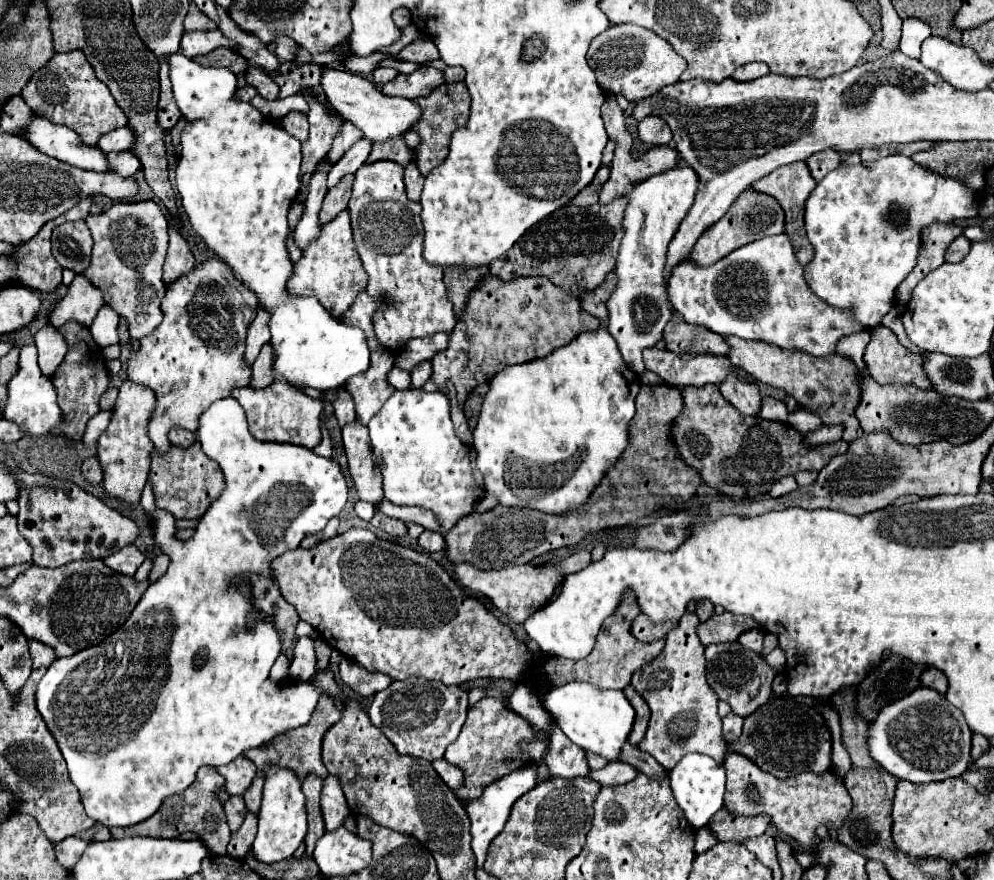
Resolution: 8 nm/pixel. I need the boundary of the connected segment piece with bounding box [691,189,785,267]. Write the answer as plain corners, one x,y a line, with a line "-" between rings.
745,189
745,193
741,193
741,197
737,197
737,201
729,207
729,213
725,213
725,217
717,221
717,225
701,233
701,237
697,239
697,245
693,245
691,259
703,267
709,267
721,257
729,255
731,251
747,245
749,241
757,241
761,237
779,235
779,233
785,233
785,213
781,205
765,193
759,193
755,189

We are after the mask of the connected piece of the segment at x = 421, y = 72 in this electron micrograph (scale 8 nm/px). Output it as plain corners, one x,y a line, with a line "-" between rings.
419,67
409,75
399,73
393,81
383,85
385,95
395,95
395,97
407,97
407,99
417,99
429,95
433,89
445,83
445,77
439,69
435,67

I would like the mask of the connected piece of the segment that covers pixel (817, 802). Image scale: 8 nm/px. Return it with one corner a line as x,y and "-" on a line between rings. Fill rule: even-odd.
731,751
725,757
725,769
727,769
725,807
731,813
747,817
767,813
771,817
773,827
779,833
795,839
805,849
813,845
817,825
829,825
833,831
837,831
851,811
851,797
843,781
839,781
833,771
827,771
825,775
799,773
797,777
777,779
771,773
763,773
747,757

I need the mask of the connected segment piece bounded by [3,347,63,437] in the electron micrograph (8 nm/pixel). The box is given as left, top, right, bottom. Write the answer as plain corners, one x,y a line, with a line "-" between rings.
23,347
21,359
19,359
19,371
9,381
9,397
3,409
3,417
15,421
17,425
23,425
29,429
31,435
43,435
49,433
51,427
59,425
63,421
61,409
57,405
57,393
49,377
45,377
37,365
37,349
35,347

